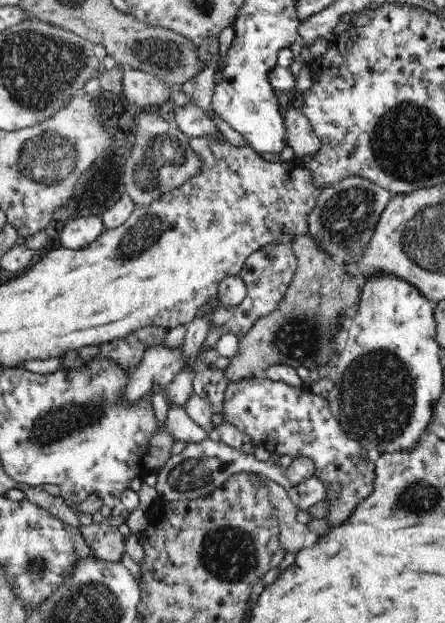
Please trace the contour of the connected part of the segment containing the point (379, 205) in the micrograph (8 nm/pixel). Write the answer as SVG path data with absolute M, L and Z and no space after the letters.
M351 176L332 187L322 189L317 205L306 215L306 236L310 236L320 251L336 260L341 267L357 264L363 258L378 220L388 206L393 193L368 179Z

